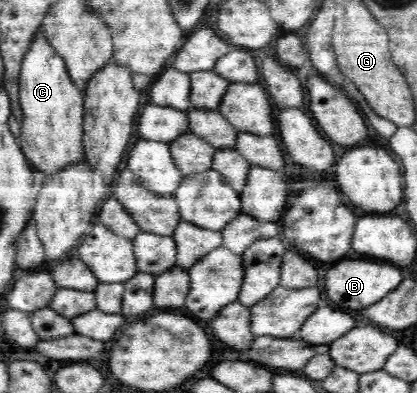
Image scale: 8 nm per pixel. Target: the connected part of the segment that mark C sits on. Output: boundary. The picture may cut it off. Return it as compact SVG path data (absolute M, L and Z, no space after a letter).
M42 28L36 31L30 50L22 61L18 79L18 98L24 114L20 143L32 167L51 176L65 167L84 161L84 92L67 76L62 57L47 43Z

